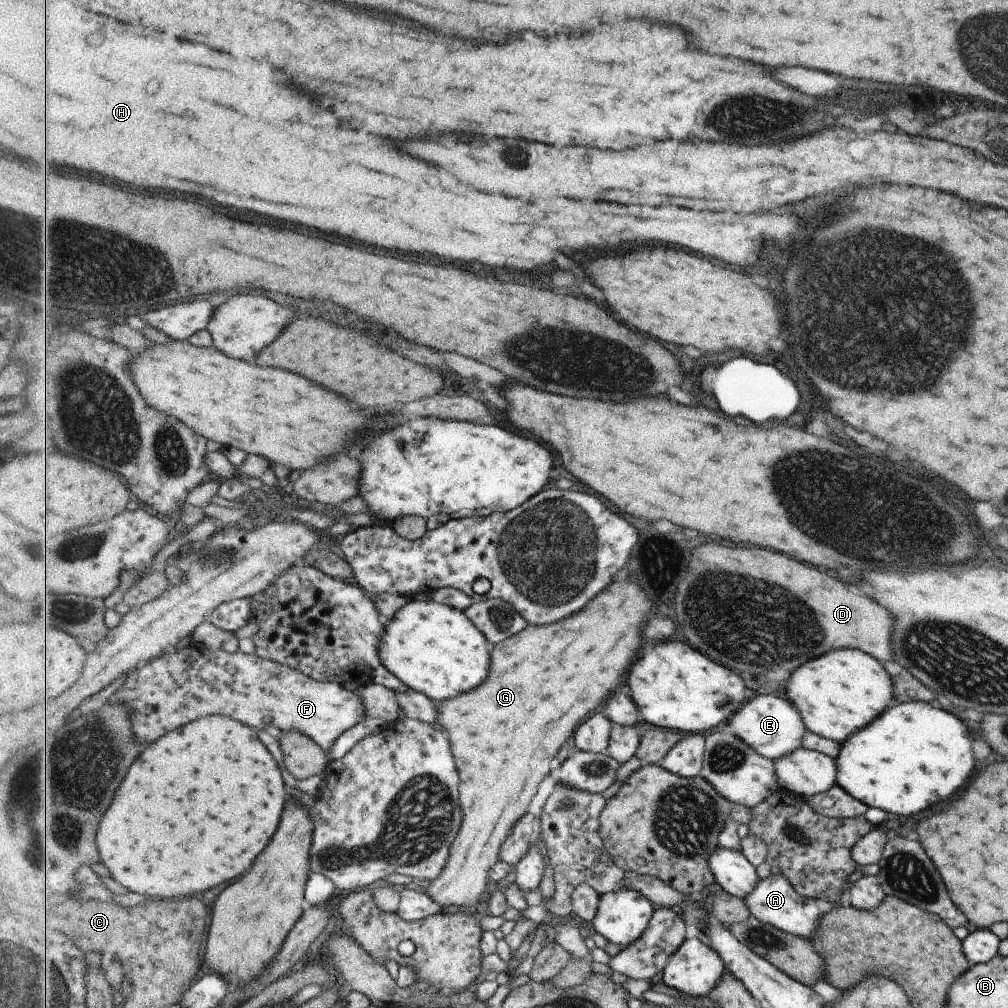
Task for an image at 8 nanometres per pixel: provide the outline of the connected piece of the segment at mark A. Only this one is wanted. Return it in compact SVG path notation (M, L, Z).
M781 873L769 875L761 880L757 884L757 888L745 898L745 904L751 910L751 914L761 922L776 926L785 932L799 935L804 939L813 936L813 932L817 928L817 920L828 908L827 904L818 899L803 898L803 895L799 894L793 884Z

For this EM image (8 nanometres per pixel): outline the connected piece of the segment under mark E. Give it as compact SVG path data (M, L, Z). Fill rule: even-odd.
M771 694L756 696L751 702L745 702L726 724L725 730L737 734L761 756L773 760L779 760L802 748L803 734L806 730L806 726L803 726L803 716L797 710L797 706L793 702L789 702L786 696L779 698L779 696L771 696Z

